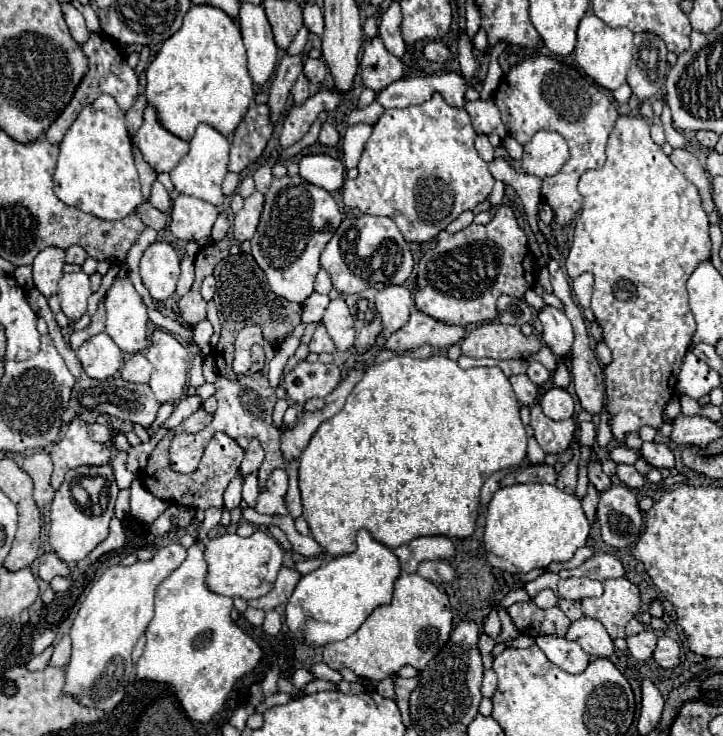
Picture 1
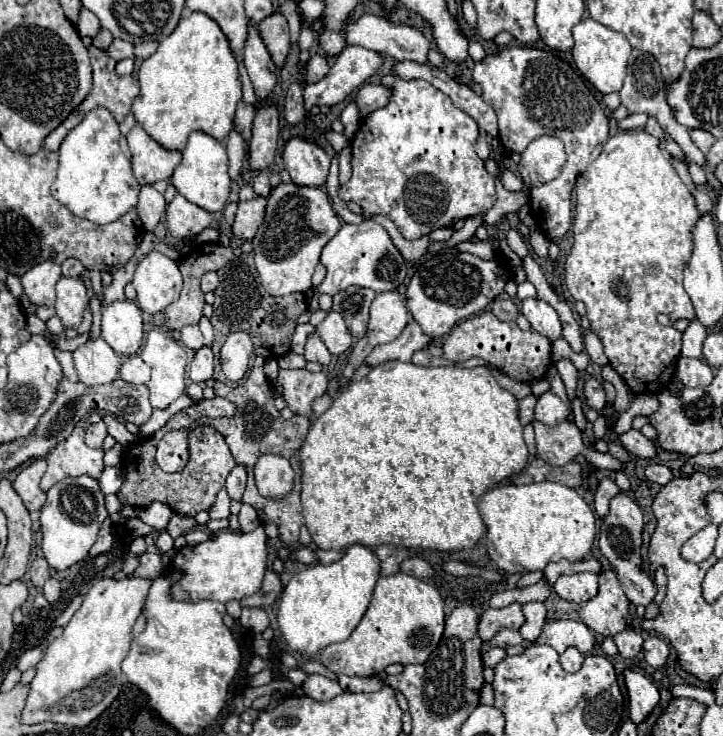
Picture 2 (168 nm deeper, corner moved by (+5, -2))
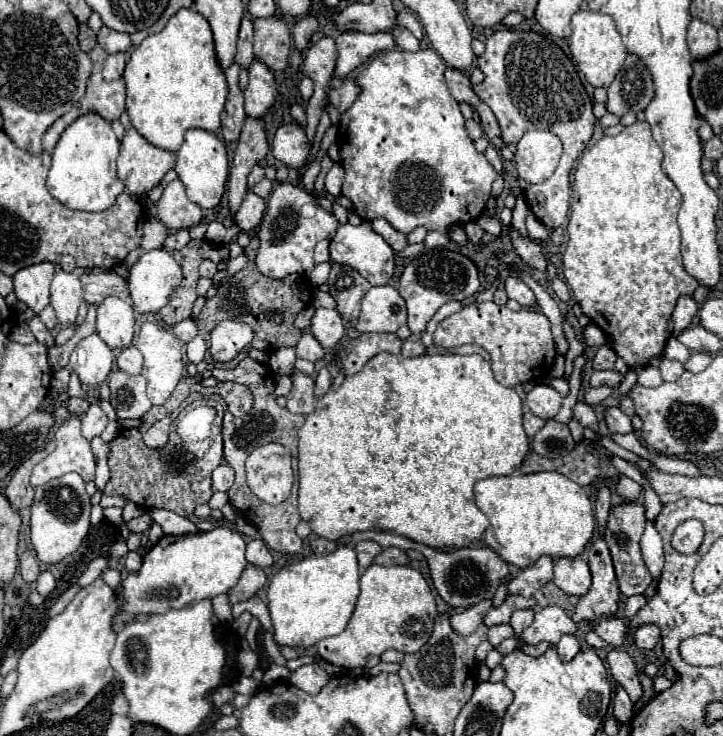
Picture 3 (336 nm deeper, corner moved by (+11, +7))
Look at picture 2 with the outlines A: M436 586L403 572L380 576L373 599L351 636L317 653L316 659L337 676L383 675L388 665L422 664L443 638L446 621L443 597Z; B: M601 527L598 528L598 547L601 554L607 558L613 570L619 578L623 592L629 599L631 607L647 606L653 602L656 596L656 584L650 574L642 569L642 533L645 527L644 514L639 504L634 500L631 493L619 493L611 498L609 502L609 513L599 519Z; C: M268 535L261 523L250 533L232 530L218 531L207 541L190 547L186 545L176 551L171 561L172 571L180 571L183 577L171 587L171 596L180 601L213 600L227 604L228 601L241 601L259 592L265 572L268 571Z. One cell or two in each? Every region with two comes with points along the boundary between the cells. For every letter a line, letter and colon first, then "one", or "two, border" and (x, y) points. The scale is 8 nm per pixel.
A: one
B: one
C: one

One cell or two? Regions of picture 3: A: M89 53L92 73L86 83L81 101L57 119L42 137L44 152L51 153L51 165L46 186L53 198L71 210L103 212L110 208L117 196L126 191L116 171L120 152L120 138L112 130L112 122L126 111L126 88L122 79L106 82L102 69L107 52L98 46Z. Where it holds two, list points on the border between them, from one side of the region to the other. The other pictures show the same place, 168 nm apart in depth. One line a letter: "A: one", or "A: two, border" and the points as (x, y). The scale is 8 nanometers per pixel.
A: two, border (111, 123), (101, 115), (93, 112), (77, 117), (60, 134), (52, 149), (52, 153)

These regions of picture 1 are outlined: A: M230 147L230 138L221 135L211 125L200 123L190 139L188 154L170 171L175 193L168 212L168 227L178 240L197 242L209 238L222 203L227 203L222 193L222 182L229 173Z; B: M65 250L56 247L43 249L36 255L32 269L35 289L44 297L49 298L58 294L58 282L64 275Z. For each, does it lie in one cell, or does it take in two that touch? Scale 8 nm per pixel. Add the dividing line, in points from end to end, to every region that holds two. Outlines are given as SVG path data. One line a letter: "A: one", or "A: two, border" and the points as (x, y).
A: two, border (175, 193), (189, 194), (220, 207)
B: one

